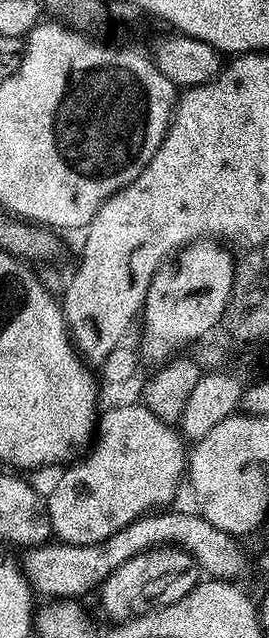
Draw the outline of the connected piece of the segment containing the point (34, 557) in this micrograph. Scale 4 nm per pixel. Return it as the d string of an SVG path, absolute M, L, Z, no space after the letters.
M163 509L160 510L158 513L152 513L150 515L143 515L142 518L138 519L137 521L133 521L132 523L129 524L129 528L131 528L131 531L127 531L126 529L121 529L118 530L117 533L115 533L113 536L106 538L104 542L97 542L94 543L93 545L89 546L73 546L71 544L66 544L64 542L58 542L58 543L46 543L43 544L41 547L33 547L33 548L28 548L22 555L22 559L20 560L20 568L23 572L23 575L26 577L26 581L28 585L30 585L32 592L34 594L39 594L43 595L42 598L45 599L60 599L60 598L74 598L74 599L79 599L82 598L83 596L87 594L89 591L93 590L93 592L106 580L115 569L121 567L123 563L127 563L127 561L131 560L133 557L137 557L141 553L145 553L146 551L152 551L154 547L179 547L181 548L182 551L185 553L189 553L189 557L193 557L193 561L197 566L199 566L200 572L204 576L210 577L212 579L222 579L224 581L235 581L238 580L238 575L242 573L243 570L246 569L247 567L247 555L245 552L243 552L243 547L238 538L236 536L230 535L229 533L225 533L225 529L217 529L217 525L213 525L210 523L210 521L205 521L205 517L201 514L198 513L192 513L192 515L186 515L185 512L183 511L175 511L176 509Z

